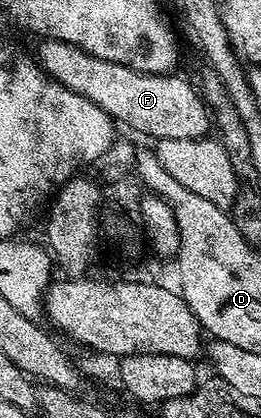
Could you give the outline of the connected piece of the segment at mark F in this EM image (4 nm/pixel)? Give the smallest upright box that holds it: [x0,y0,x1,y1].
[36,38,212,141]

